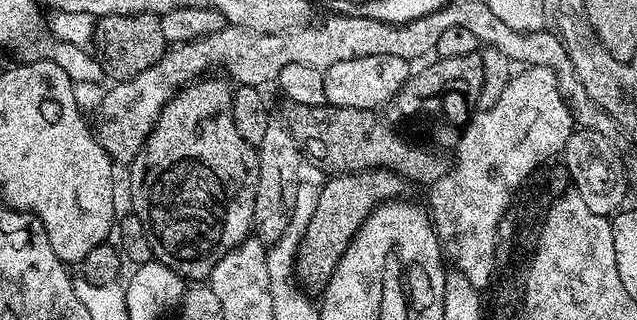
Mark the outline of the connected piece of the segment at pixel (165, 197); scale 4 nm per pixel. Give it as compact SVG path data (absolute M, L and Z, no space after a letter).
M201 77L187 87L180 88L164 106L156 128L149 133L148 141L144 144L144 172L132 195L131 210L139 216L142 225L146 225L154 259L168 266L185 281L207 280L214 265L218 265L226 253L233 251L254 231L252 218L258 189L256 148L238 134L234 125L233 84L224 77L208 78L212 77Z

